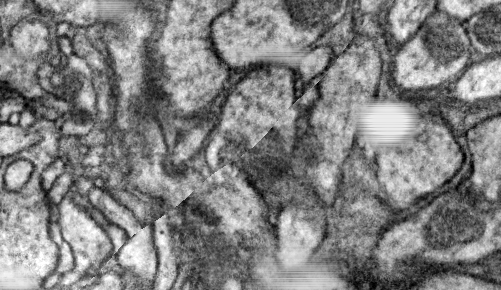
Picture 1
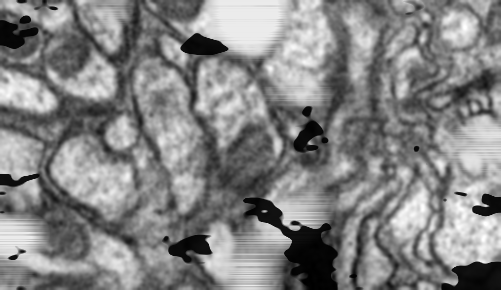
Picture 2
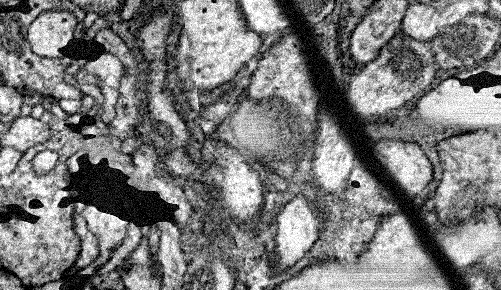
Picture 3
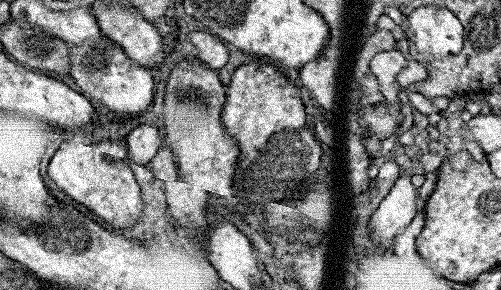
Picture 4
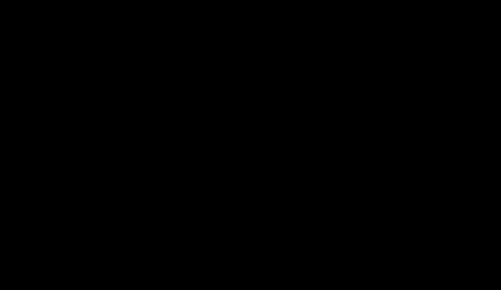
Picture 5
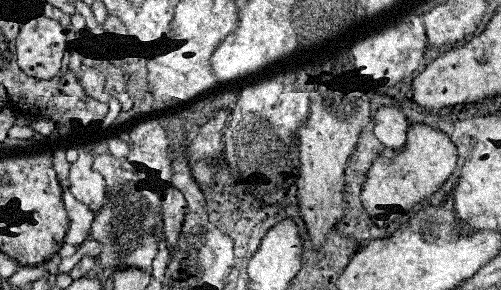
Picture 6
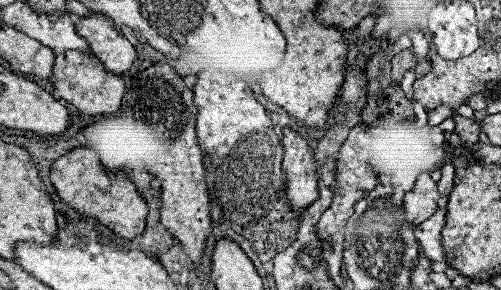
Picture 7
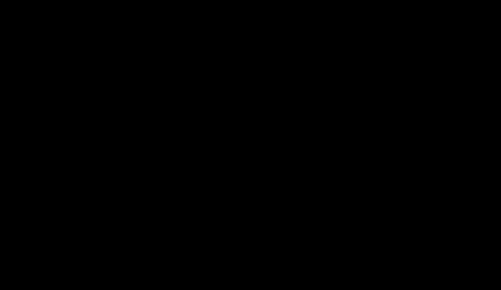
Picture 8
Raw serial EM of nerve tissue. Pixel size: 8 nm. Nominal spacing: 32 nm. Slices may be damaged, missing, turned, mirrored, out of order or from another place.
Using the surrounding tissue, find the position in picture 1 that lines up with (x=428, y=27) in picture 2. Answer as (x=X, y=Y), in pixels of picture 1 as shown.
(x=61, y=38)

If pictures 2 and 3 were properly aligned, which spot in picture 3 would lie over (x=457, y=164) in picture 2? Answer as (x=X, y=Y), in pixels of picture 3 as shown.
(x=59, y=166)

